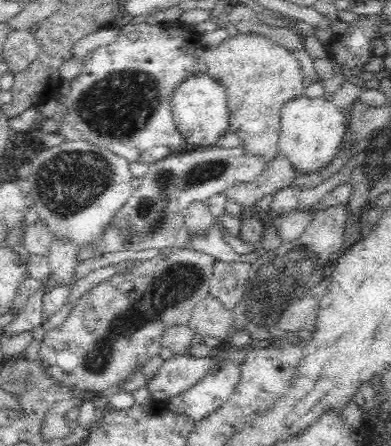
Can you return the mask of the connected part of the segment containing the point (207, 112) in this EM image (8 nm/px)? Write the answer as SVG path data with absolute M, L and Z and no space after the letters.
M207 73L186 78L171 95L170 106L177 129L190 149L210 148L229 131L226 89Z

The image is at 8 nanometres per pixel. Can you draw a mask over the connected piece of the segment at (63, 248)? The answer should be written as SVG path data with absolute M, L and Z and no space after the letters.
M52 238L48 249L49 278L58 284L72 284L74 282L74 270L77 250L69 240Z

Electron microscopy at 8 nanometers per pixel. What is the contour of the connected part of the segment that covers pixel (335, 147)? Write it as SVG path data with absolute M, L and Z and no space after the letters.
M306 95L290 100L281 111L279 154L286 158L298 175L316 174L342 154L343 139L348 131L345 114L328 96L307 98Z

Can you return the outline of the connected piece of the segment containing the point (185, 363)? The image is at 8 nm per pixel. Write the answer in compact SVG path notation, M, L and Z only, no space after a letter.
M218 353L206 358L191 355L174 355L166 360L155 376L147 383L151 400L167 400L170 396L182 394L200 382L218 360Z

